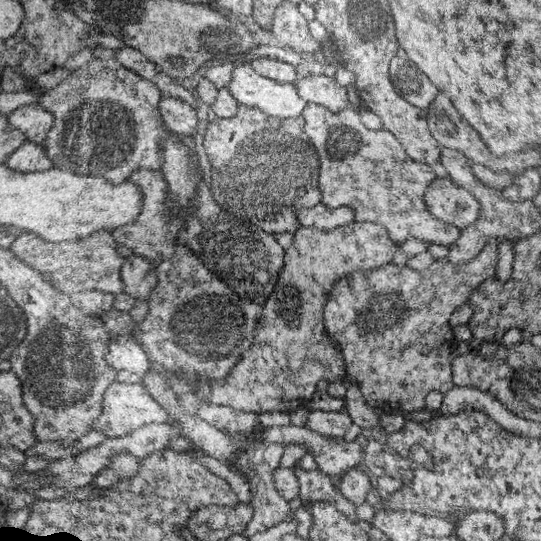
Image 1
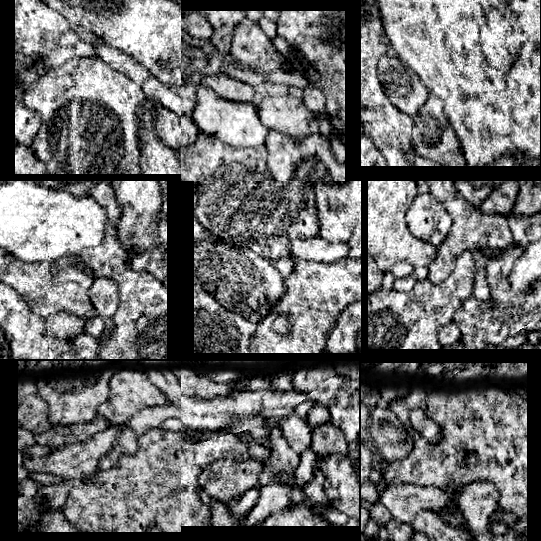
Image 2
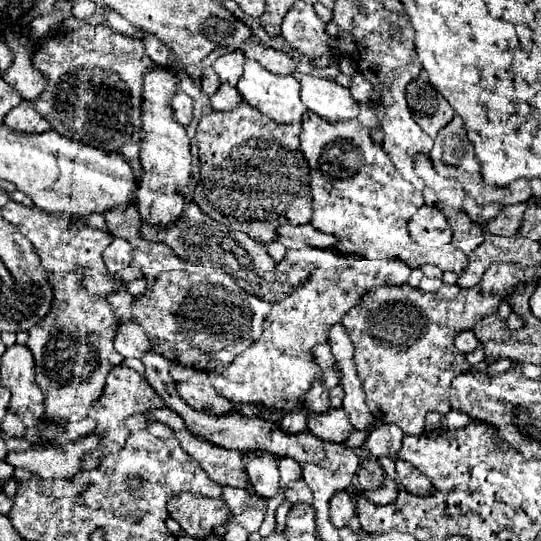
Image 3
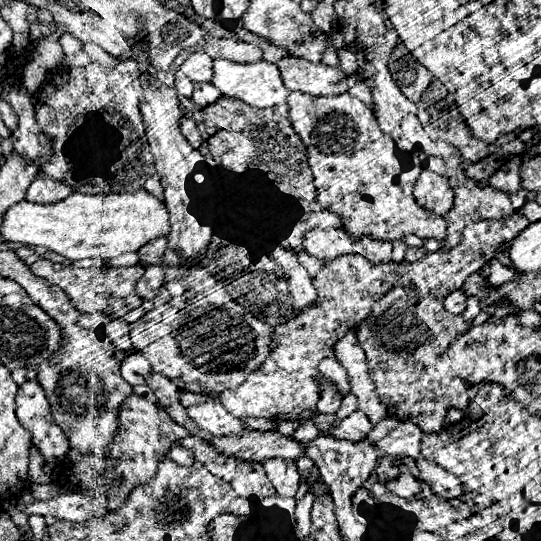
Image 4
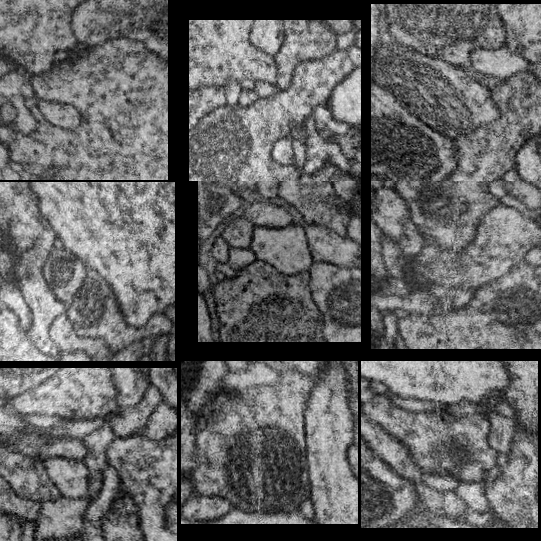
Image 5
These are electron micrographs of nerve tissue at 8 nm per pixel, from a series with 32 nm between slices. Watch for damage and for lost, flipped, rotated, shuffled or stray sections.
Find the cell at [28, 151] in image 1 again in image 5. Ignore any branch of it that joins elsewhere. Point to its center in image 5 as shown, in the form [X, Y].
[201, 508]

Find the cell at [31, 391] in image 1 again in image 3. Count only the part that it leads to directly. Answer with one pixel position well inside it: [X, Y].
[74, 348]

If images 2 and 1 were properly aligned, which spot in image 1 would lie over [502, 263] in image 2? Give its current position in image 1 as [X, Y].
[530, 248]

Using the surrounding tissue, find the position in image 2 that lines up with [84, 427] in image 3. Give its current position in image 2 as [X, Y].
[93, 428]

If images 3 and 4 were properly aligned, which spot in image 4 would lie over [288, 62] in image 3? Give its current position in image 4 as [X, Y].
[260, 50]

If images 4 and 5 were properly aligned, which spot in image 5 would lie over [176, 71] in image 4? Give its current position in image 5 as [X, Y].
[216, 236]

